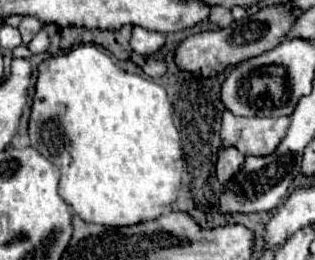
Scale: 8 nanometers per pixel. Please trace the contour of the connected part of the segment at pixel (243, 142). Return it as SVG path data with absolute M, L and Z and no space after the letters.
M229 110L223 112L221 124L221 140L223 146L233 146L247 156L269 156L289 130L291 118L241 118L231 114Z

